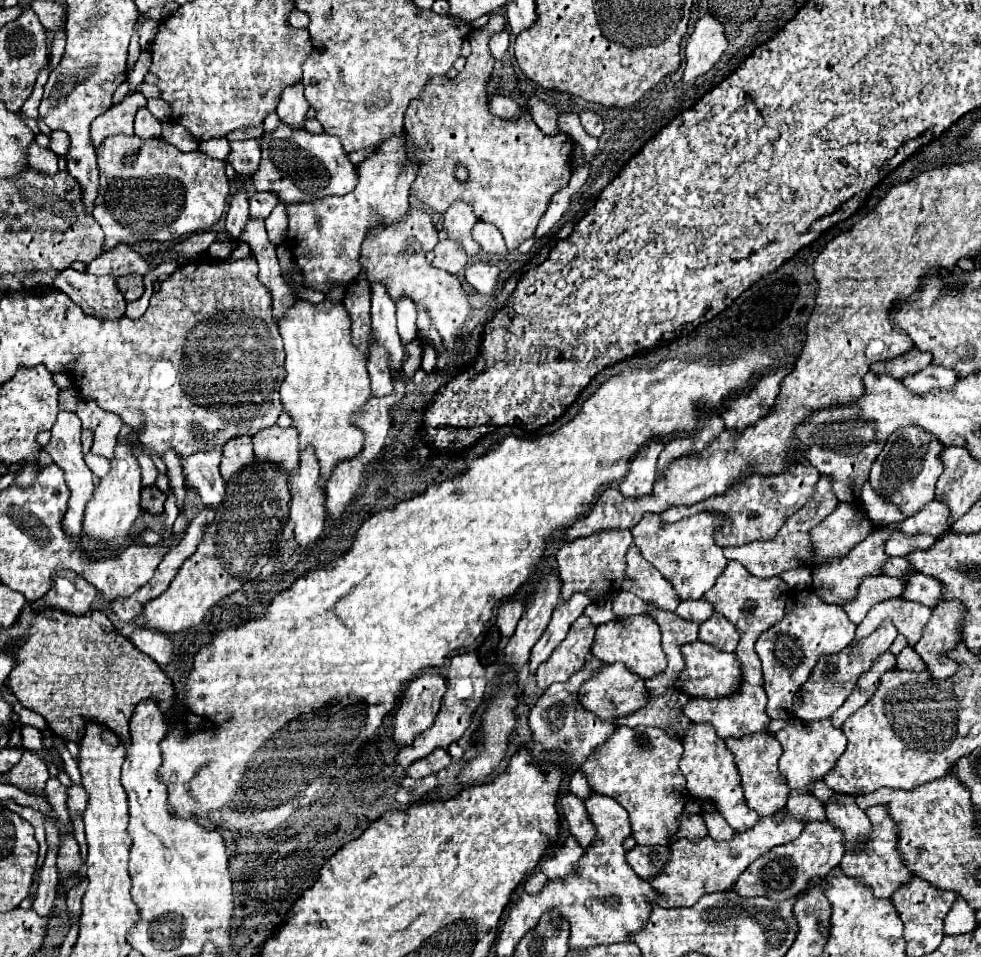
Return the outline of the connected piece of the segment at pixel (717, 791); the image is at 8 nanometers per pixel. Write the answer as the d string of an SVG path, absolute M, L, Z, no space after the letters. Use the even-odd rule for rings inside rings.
M692 724L684 734L684 754L680 758L680 770L688 780L688 792L694 798L712 798L718 812L734 828L734 832L746 832L756 826L760 816L744 804L744 794L740 792L740 774L734 764L732 752L726 748L724 740L708 728L708 724Z

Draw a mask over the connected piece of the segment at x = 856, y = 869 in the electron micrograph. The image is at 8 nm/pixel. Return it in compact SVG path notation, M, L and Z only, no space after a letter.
M878 804L866 810L874 830L872 830L872 840L866 844L866 848L860 848L856 852L846 852L842 862L840 862L840 870L850 876L860 880L862 884L866 884L872 894L876 898L890 898L902 884L906 884L914 874L908 870L908 866L902 860L902 854L898 850L898 824L892 822L892 816L888 814L888 806L886 804Z

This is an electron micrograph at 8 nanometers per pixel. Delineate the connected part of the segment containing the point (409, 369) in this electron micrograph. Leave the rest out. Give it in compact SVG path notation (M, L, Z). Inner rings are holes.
M412 340L406 344L406 350L408 350L408 358L402 366L402 376L404 376L404 382L412 382L416 370L420 370L420 364L422 364L422 342L420 340Z

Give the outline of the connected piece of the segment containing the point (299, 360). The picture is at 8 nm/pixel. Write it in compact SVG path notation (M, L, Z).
M296 300L294 308L288 312L284 320L278 324L280 336L284 340L284 350L286 350L286 378L280 386L280 400L284 412L290 414L292 426L298 430L298 446L304 450L306 446L312 446L320 464L320 478L318 486L324 488L336 466L344 460L350 460L356 456L362 446L366 434L354 426L352 418L364 410L368 404L372 392L370 392L370 378L366 370L366 356L356 350L350 338L350 316L348 312L326 300L322 304L310 304L306 300Z

